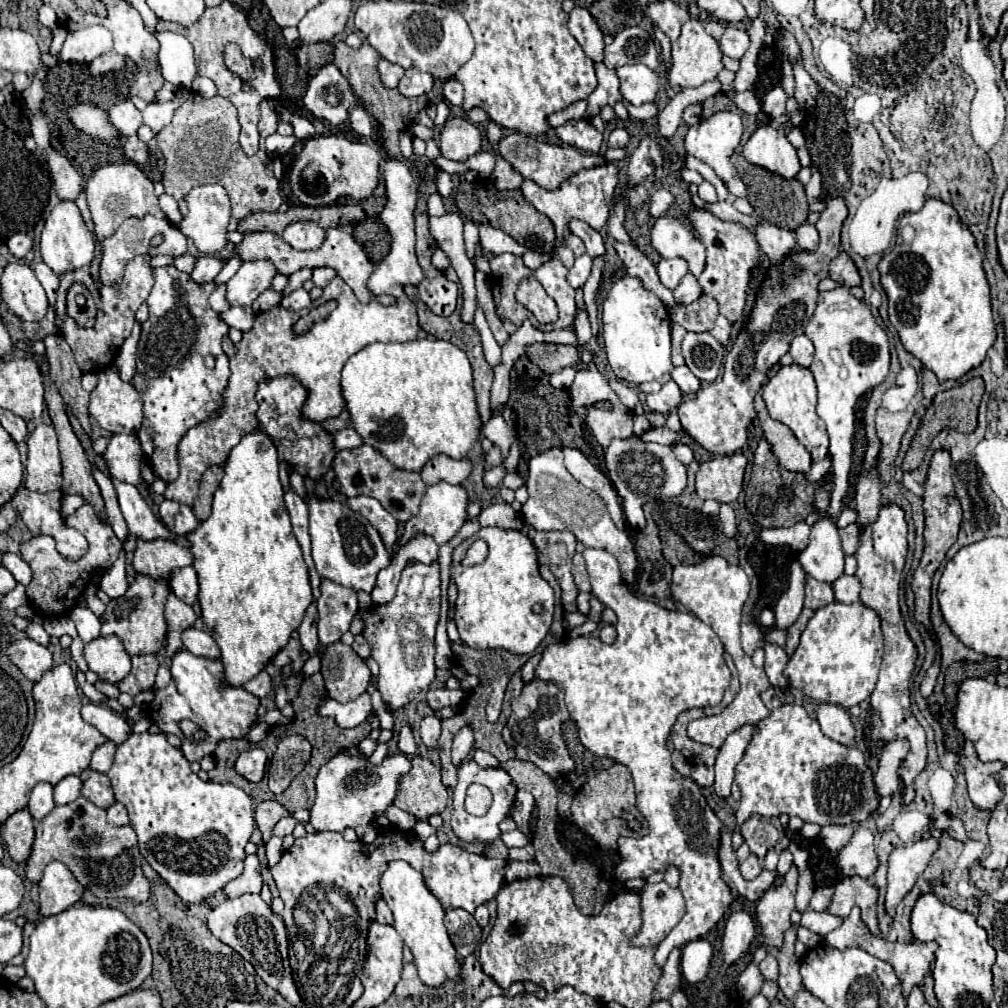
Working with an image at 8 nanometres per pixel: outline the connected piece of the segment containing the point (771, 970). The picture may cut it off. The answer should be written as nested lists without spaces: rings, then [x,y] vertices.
[[[766,956],[762,962],[760,962],[760,970],[764,974],[766,980],[776,980],[778,978],[778,962],[774,960],[774,956]]]

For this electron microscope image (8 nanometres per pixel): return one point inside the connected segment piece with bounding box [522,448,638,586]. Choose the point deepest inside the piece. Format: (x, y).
(557, 502)

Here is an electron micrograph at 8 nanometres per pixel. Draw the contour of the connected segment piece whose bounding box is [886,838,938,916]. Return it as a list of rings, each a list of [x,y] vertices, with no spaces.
[[[922,838],[912,844],[894,848],[888,858],[888,892],[886,892],[886,912],[894,916],[896,906],[912,890],[918,876],[926,870],[932,854],[938,848],[936,838]]]

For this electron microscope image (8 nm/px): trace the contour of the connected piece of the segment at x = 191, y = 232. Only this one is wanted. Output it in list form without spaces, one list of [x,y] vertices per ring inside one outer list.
[[[206,184],[206,186],[192,188],[186,196],[186,202],[188,202],[190,212],[178,224],[182,234],[188,236],[194,242],[194,246],[198,248],[198,252],[202,252],[202,254],[222,252],[228,246],[228,222],[232,216],[230,198],[228,198],[224,186],[222,184]]]

